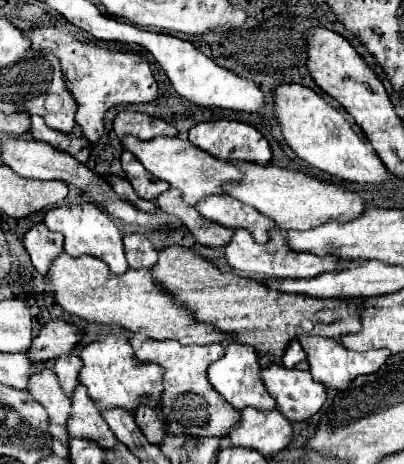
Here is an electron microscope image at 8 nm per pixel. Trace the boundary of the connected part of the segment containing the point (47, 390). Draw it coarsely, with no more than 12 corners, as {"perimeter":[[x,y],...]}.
{"perimeter":[[52,369],[34,371],[28,393],[48,411],[50,435],[68,443],[70,399]]}

